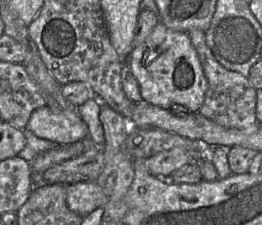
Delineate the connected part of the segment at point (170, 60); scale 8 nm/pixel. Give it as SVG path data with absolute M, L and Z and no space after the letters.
M159 21L143 43L131 51L128 64L138 82L143 101L179 116L186 114L175 109L175 105L184 106L191 113L201 109L208 82L188 33L169 29Z

